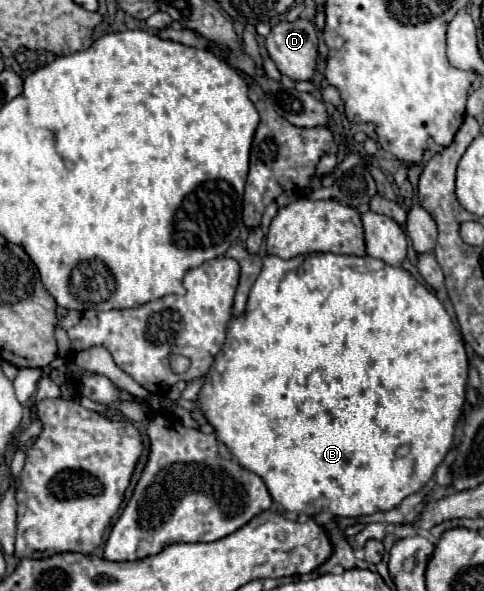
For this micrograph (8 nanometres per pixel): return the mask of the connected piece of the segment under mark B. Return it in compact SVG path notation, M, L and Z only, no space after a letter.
M309 253L297 255L287 261L277 255L267 255L263 259L259 277L249 291L243 315L233 317L227 325L225 345L207 371L197 399L186 401L179 398L175 403L183 405L187 411L201 411L213 425L217 441L227 445L241 467L257 473L263 479L271 499L285 511L297 513L301 517L311 517L321 511L329 511L335 517L361 517L397 507L405 497L419 491L433 477L437 465L449 453L455 437L455 427L465 403L467 371L467 353L457 325L447 315L443 303L435 297L435 293L415 281L403 267L391 267L367 255L355 257L335 253Z

